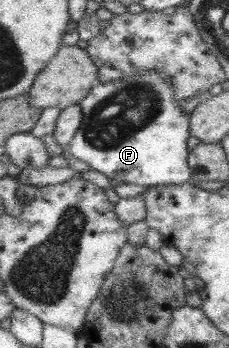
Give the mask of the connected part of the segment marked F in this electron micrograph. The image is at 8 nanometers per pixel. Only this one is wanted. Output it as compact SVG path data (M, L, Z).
M139 70L139 73L135 74L135 77L127 80L115 80L113 82L99 83L90 91L89 95L83 99L81 103L83 110L83 123L79 128L79 131L75 134L73 141L68 147L69 153L74 157L87 163L91 169L97 170L104 174L108 179L113 179L115 182L133 183L137 185L147 186L159 186L159 185L171 185L171 183L187 183L191 182L194 176L194 171L191 170L189 163L189 155L192 147L189 147L189 139L191 139L191 115L192 113L185 113L185 107L182 103L175 98L175 88L173 88L173 82L169 82L159 70Z

